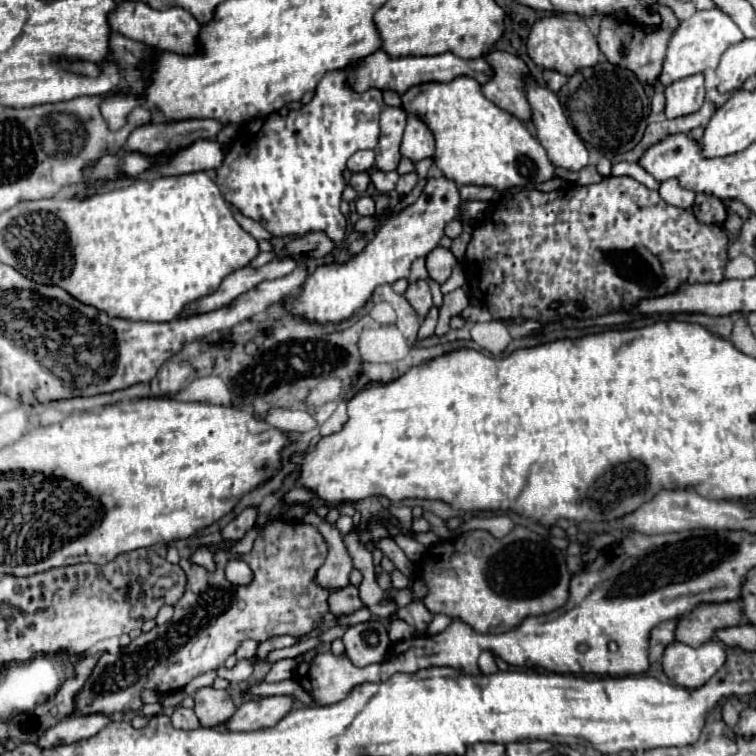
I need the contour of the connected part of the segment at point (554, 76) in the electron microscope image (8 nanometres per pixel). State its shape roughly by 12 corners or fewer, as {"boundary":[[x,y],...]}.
{"boundary":[[543,71],[543,79],[553,93],[565,85],[567,77],[557,71]]}

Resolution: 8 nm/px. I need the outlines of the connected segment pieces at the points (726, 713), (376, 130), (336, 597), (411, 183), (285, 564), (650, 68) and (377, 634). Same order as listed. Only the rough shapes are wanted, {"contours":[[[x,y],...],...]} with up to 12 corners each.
{"contours":[[[729,697],[721,707],[723,721],[735,727],[745,703]],[[325,73],[243,125],[225,199],[273,237],[345,235],[345,163],[375,149],[379,89]],[[337,589],[329,597],[333,615],[349,615],[363,607],[359,599],[349,601],[351,589]],[[415,173],[402,175],[396,185],[401,195],[417,185]],[[267,519],[253,581],[189,569],[165,625],[101,655],[73,715],[143,707],[217,669],[243,639],[307,635],[331,591],[327,543]],[[655,5],[663,23],[643,33],[633,23],[603,17],[597,35],[609,63],[657,85],[677,19]],[[379,619],[343,635],[355,667],[381,663],[391,645]]]}

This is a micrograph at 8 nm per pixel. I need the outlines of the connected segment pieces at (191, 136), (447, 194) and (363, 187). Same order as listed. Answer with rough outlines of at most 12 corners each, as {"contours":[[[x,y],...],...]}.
{"contours":[[[217,119],[163,121],[137,127],[127,149],[171,153],[215,139]],[[429,177],[345,263],[319,267],[287,299],[339,323],[375,287],[409,275],[461,219],[455,181]],[[369,172],[353,173],[349,185],[364,195],[370,183]]]}

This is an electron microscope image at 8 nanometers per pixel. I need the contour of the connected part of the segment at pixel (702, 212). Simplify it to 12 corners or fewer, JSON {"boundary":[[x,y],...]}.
{"boundary":[[697,193],[697,221],[723,225],[727,209],[713,195]]}

